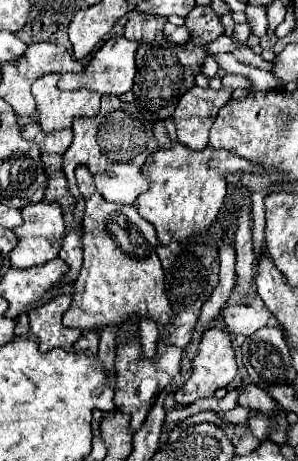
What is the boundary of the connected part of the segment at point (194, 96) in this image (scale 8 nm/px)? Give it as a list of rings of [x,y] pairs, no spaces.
[[[191,87],[177,103],[173,121],[177,125],[177,141],[193,151],[207,147],[209,127],[215,111],[231,99],[231,89],[201,89]]]

